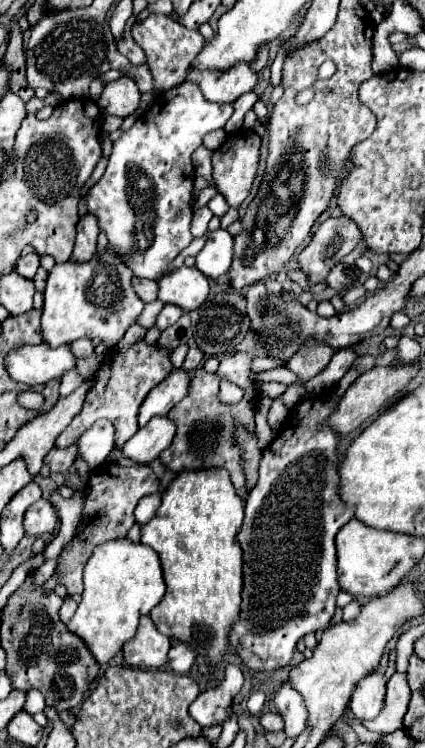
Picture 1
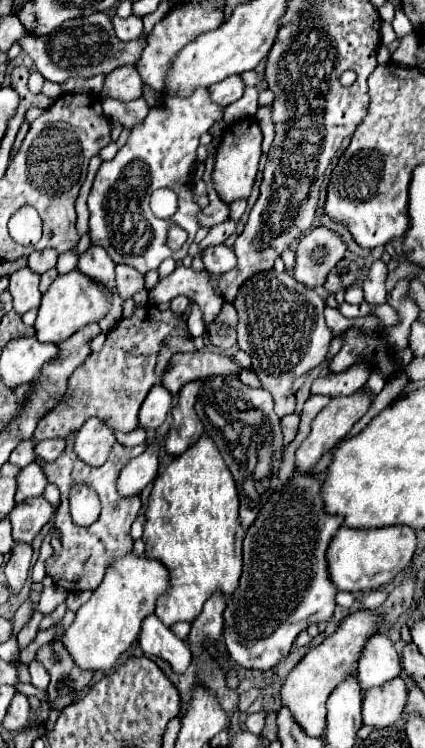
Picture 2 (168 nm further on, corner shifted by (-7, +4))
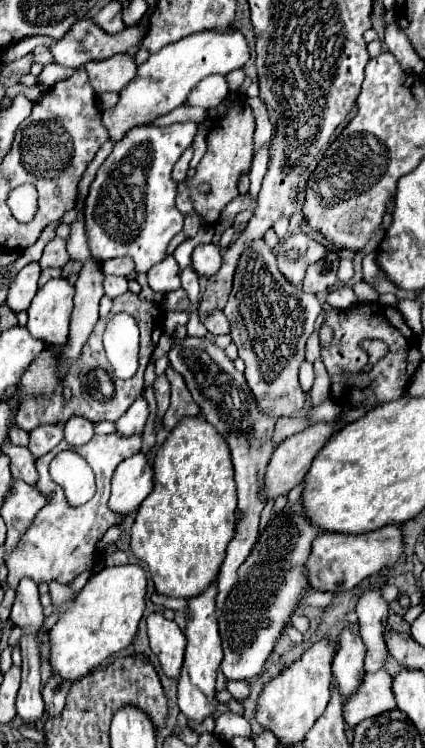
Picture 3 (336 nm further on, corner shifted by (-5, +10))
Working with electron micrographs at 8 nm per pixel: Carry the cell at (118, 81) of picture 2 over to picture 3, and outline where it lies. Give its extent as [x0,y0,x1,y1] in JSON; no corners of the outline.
[86,54,136,92]

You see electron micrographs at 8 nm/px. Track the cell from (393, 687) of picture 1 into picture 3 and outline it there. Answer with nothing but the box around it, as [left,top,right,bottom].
[344,670,396,728]

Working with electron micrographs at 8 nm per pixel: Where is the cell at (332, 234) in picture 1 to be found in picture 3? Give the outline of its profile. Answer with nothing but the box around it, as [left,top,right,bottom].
[276,232,326,284]

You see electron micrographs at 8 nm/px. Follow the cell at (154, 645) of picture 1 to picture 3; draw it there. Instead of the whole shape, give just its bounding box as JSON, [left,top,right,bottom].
[148,612,186,678]

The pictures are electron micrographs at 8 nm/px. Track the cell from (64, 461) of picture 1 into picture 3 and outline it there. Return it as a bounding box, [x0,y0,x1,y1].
[28,424,64,458]

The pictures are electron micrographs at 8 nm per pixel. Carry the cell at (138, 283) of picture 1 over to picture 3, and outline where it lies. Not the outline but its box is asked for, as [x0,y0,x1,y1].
[102,256,134,276]

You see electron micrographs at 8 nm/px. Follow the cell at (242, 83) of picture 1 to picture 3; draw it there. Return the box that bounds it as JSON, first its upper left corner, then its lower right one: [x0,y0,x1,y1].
[188,76,230,110]

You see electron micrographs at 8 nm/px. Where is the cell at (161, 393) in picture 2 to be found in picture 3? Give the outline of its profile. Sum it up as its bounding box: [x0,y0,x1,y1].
[116,398,148,436]

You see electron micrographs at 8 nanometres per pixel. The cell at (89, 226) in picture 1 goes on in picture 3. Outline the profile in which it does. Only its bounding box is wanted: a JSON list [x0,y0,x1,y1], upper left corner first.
[104,276,128,298]

